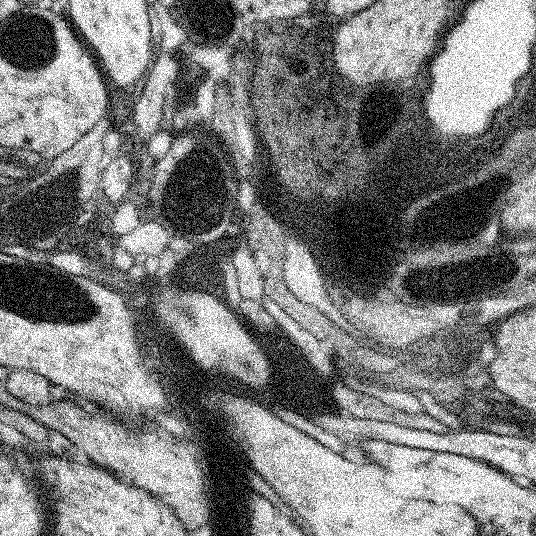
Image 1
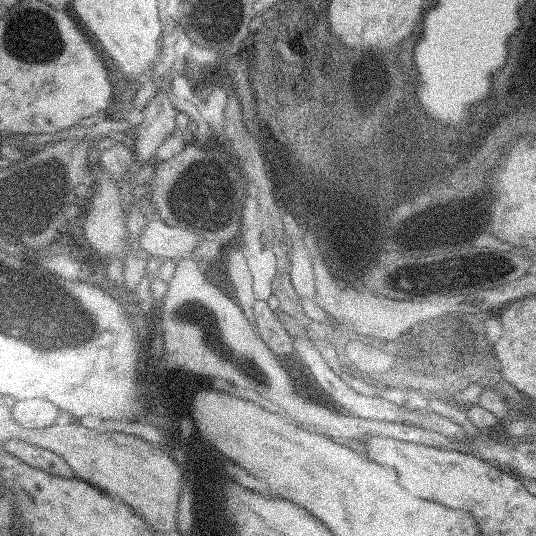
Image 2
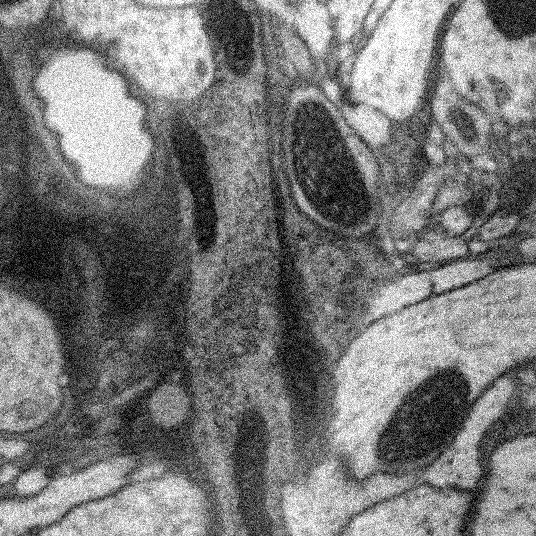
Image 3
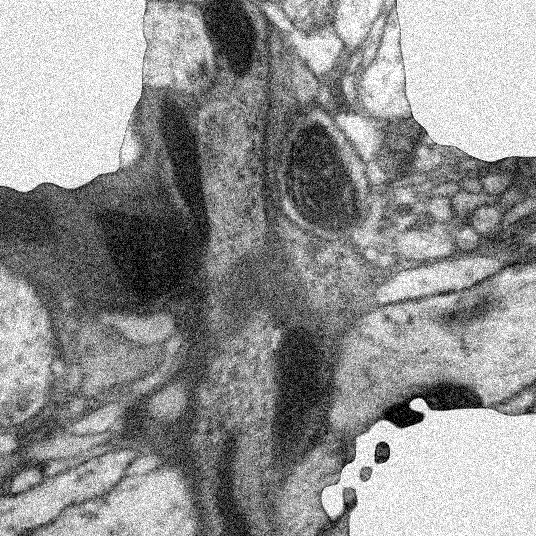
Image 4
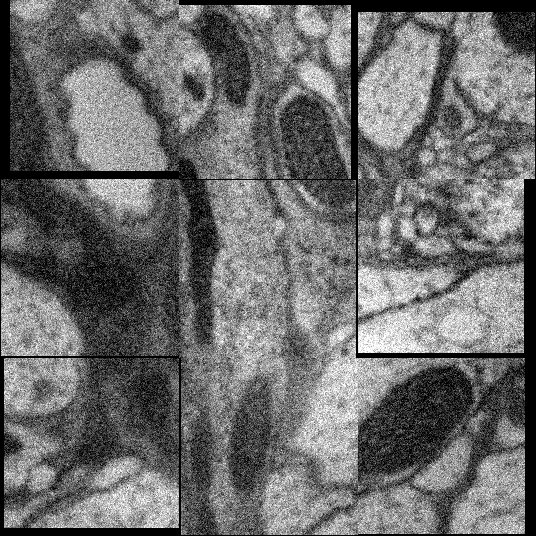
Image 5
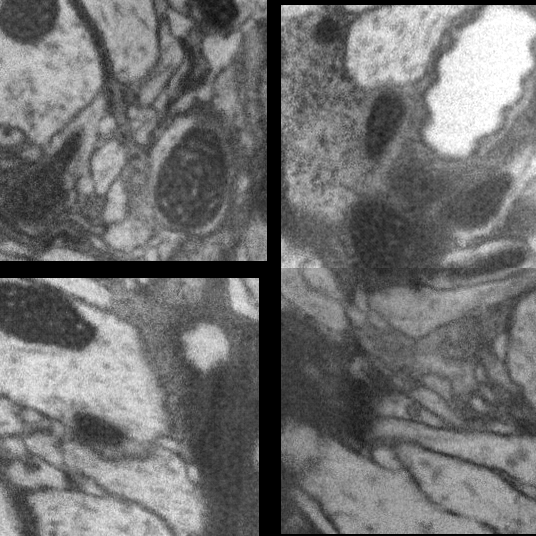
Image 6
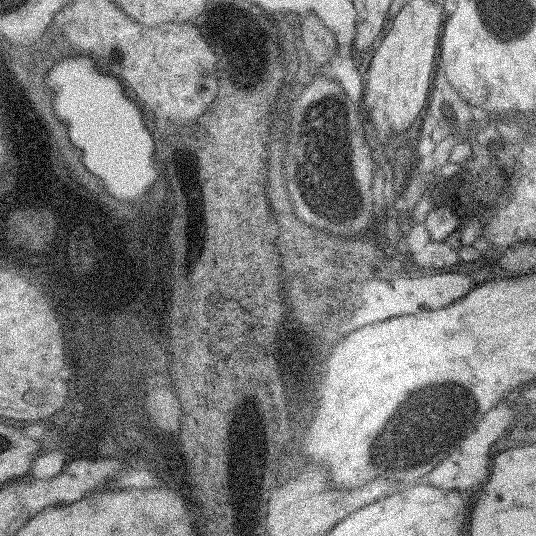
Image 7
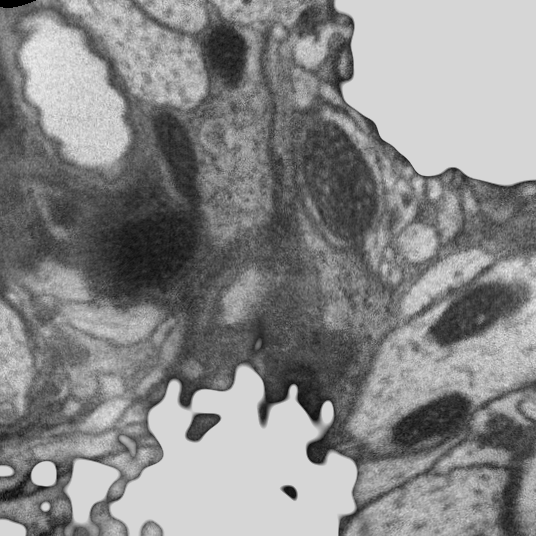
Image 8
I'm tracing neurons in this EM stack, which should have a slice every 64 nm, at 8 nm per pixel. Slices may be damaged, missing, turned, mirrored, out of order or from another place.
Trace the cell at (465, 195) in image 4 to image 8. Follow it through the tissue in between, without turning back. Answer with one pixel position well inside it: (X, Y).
(450, 221)

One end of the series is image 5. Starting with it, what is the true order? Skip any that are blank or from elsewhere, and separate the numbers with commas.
5, 7, 3, 4, 8, 6, 1, 2

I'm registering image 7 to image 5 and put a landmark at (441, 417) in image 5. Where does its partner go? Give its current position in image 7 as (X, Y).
(452, 421)

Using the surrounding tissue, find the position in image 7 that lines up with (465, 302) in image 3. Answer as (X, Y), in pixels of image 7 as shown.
(460, 320)

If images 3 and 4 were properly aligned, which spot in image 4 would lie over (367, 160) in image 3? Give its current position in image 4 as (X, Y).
(355, 167)

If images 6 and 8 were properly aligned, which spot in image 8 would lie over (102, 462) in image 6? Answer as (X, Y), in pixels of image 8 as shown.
(432, 445)

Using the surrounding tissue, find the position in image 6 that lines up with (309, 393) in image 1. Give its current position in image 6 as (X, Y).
(332, 390)

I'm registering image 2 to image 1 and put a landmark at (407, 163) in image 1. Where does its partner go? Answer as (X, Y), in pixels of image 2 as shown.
(398, 156)

